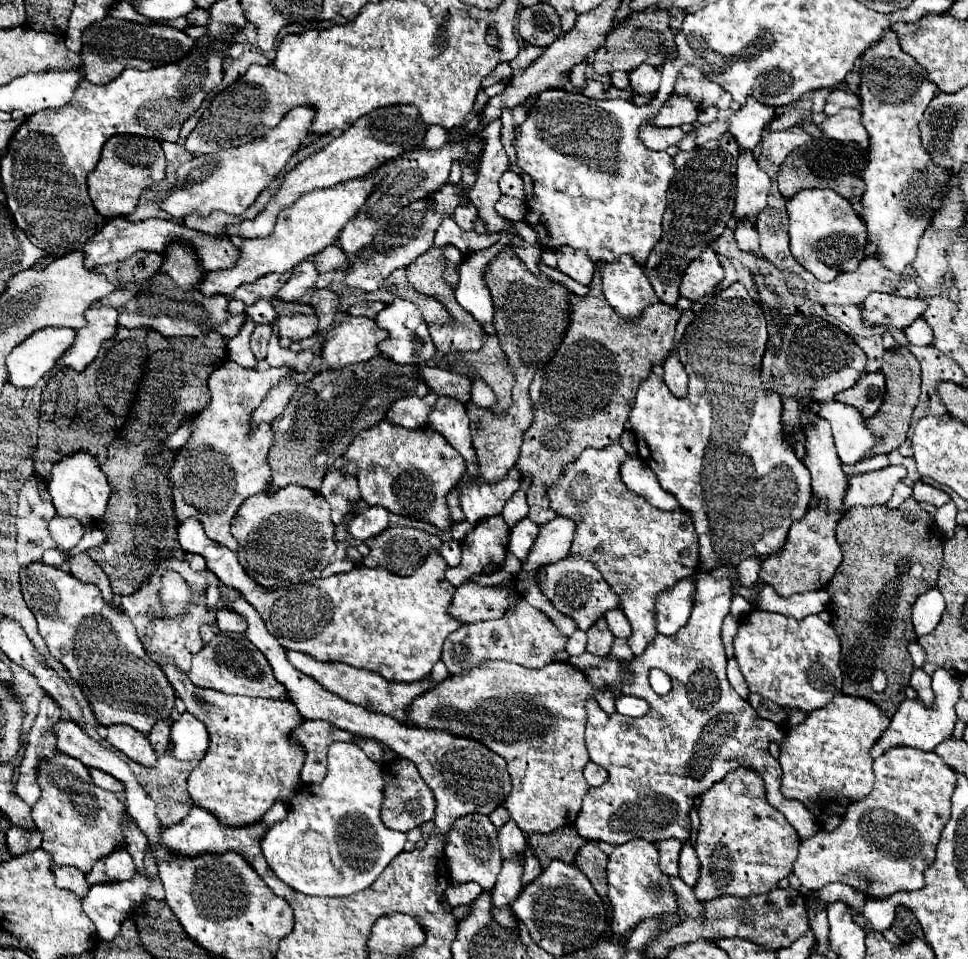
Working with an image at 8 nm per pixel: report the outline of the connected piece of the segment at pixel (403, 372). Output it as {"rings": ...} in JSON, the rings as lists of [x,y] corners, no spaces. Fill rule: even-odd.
{"rings":[[[375,356],[367,360],[367,364],[349,364],[347,368],[339,368],[339,372],[331,372],[331,368],[327,368],[323,370],[323,382],[317,378],[315,384],[317,384],[315,390],[309,390],[313,386],[307,386],[307,384],[299,386],[293,398],[289,400],[287,410],[271,422],[275,438],[273,438],[273,446],[271,446],[267,460],[271,466],[273,478],[267,484],[267,490],[279,490],[279,488],[285,488],[287,484],[299,484],[311,490],[319,490],[327,468],[339,456],[347,452],[349,444],[361,430],[379,424],[387,416],[387,410],[391,408],[393,402],[405,396],[413,396],[413,394],[415,396],[429,394],[429,388],[425,386],[425,382],[421,380],[417,372],[417,366],[401,366],[383,356]]]}

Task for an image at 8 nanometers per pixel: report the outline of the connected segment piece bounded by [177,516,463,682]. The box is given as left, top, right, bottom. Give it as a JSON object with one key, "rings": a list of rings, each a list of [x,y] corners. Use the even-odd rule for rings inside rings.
{"rings":[[[191,516],[183,520],[177,532],[181,548],[205,556],[207,568],[221,584],[233,586],[247,598],[283,648],[301,650],[323,662],[333,660],[359,669],[367,668],[389,682],[419,682],[427,678],[433,664],[439,662],[445,638],[463,626],[463,622],[449,614],[455,586],[445,578],[449,564],[439,550],[431,550],[423,566],[411,576],[397,576],[387,568],[367,568],[359,564],[345,574],[267,590],[247,576],[233,550],[213,542],[203,532],[197,518]]]}

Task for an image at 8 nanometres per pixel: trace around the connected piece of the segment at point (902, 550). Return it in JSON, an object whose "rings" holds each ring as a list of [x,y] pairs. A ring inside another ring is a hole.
{"rings":[[[905,500],[899,508],[889,510],[885,506],[855,506],[843,514],[837,524],[837,542],[843,550],[843,562],[835,576],[829,580],[825,590],[831,596],[827,606],[831,614],[831,626],[841,638],[841,670],[843,670],[843,694],[859,696],[875,702],[889,718],[897,710],[899,688],[909,686],[909,676],[913,670],[911,656],[907,652],[907,642],[915,640],[911,610],[919,594],[937,582],[937,572],[943,560],[943,534],[937,530],[935,518],[917,500]],[[875,670],[885,670],[887,690],[879,696],[871,688],[871,678]]]}

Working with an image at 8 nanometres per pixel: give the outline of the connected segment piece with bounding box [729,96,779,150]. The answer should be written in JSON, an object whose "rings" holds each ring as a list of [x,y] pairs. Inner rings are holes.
{"rings":[[[751,96],[747,104],[729,118],[729,134],[735,136],[739,146],[753,150],[761,142],[765,128],[769,128],[777,118],[779,114],[775,106],[763,104]]]}

